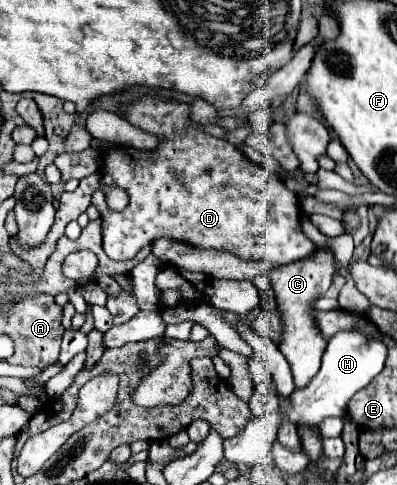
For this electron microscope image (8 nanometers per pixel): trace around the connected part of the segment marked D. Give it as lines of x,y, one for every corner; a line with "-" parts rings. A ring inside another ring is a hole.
142,98
134,106
128,106
126,120
144,132
160,136
162,142
160,148
152,152
136,148
112,148
100,160
102,186
124,188
130,198
122,212
108,212
106,194
102,188
92,196
92,204
100,210
102,216
106,256
112,260
132,260
142,246
152,244
164,236
202,248
226,250
240,256
242,260
270,260
274,264
290,264
314,254
316,244
300,230
300,204
296,194
284,186
280,177
279,180
272,178
262,166
248,160
236,146
200,132
196,124
188,120
188,110
188,104
178,106
176,102
164,102
158,98

